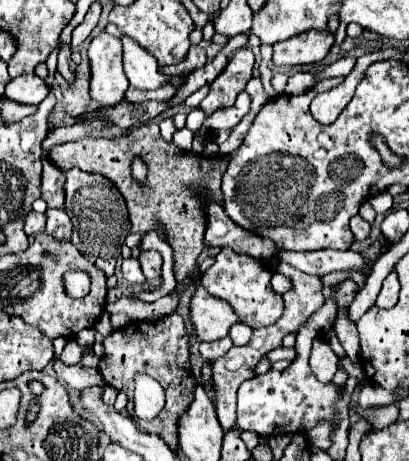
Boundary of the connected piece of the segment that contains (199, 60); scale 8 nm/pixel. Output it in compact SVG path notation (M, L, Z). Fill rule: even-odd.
M191 46L187 57L178 64L160 67L159 72L166 75L187 75L207 63L205 52L199 46Z

